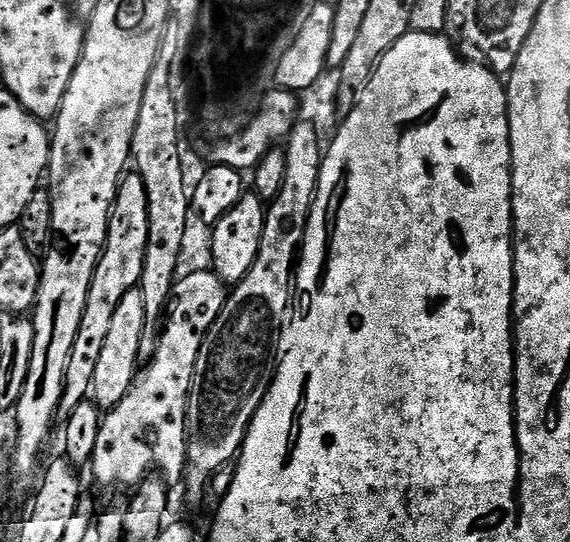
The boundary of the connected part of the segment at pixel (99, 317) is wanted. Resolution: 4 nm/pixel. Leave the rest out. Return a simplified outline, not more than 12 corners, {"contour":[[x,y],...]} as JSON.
{"contour":[[126,174],[67,358],[62,417],[90,395],[115,309],[140,285],[147,186]]}

